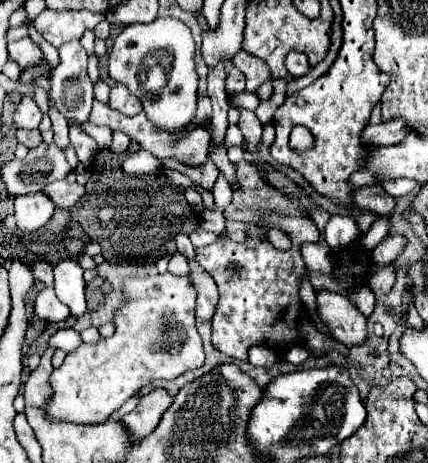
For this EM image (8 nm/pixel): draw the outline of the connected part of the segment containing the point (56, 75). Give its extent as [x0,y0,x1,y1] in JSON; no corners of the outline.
[50,40,92,122]

